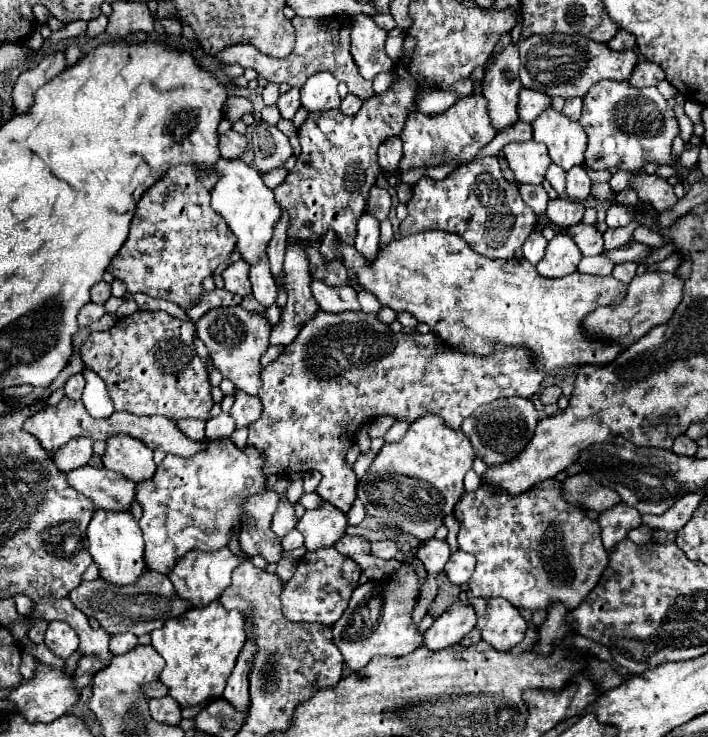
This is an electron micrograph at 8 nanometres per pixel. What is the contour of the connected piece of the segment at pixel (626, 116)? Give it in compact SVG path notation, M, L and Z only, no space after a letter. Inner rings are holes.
M600 81L584 97L584 109L578 123L588 135L586 167L632 171L642 169L648 161L672 165L670 149L678 133L678 121L656 87L636 89L628 85L628 81Z

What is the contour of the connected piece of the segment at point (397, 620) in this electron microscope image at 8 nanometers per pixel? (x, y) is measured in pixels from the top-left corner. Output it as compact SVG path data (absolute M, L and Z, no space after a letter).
M402 567L396 577L386 585L376 585L368 581L354 589L348 611L344 611L344 617L340 617L340 621L336 621L336 625L332 627L334 643L340 649L344 663L352 671L358 671L368 665L374 655L404 657L406 653L412 653L422 645L422 635L416 633L416 627L412 623L412 609L416 597L418 579L408 567Z

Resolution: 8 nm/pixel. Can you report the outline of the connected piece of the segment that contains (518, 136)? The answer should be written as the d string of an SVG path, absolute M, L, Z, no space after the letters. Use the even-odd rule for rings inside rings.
M516 121L514 125L510 125L508 129L502 129L494 137L494 141L486 147L486 153L488 155L498 155L506 143L510 143L510 141L528 141L528 139L532 139L532 127L528 123Z

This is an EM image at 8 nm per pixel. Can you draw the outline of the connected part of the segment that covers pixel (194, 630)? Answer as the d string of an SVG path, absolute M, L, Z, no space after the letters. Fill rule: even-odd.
M212 601L202 609L188 609L184 615L168 619L162 629L152 633L152 647L166 661L160 683L168 687L168 695L176 699L180 707L194 707L218 699L244 641L244 617L238 611L226 611L218 601Z

